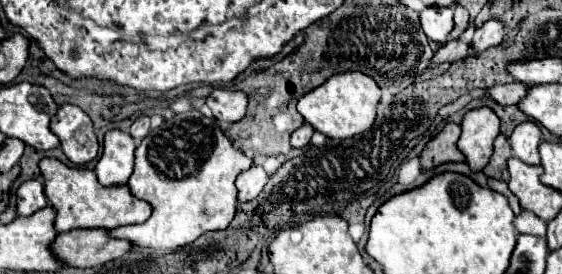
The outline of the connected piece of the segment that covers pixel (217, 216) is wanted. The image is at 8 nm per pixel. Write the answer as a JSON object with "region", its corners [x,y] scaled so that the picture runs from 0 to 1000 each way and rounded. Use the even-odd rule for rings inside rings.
{"region":[[[352,401],[313,416],[249,518],[238,628],[228,657],[231,708],[263,737],[270,788],[256,818],[203,832],[196,861],[228,876],[267,934],[292,934],[342,891],[363,847],[402,839],[423,745],[416,664],[445,606],[448,584],[413,533],[381,431],[367,431]]]}

